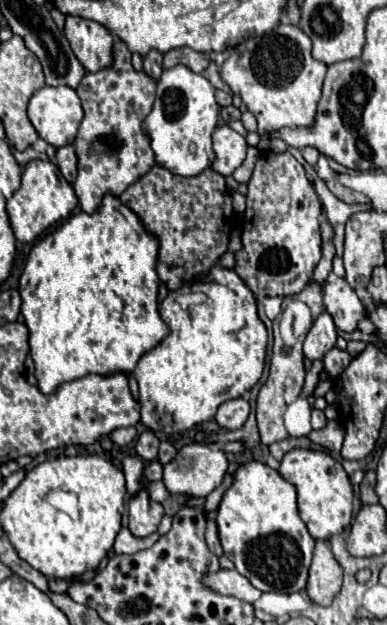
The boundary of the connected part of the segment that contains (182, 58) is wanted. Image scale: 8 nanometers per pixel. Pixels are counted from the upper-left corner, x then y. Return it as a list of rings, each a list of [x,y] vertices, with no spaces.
[[[174,48],[170,52],[164,54],[164,68],[174,68],[178,64],[184,64],[188,66],[192,72],[196,74],[202,74],[208,64],[210,64],[210,58],[202,52],[196,52],[196,50],[190,50],[190,48]]]

